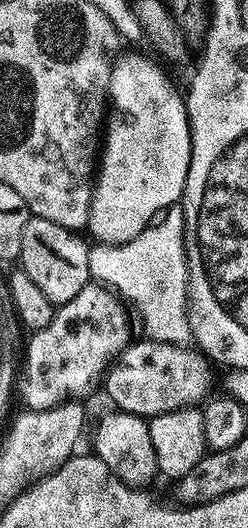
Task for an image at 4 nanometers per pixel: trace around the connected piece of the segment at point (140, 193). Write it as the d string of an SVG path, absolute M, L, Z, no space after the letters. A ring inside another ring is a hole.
M122 56L113 61L110 70L110 91L108 93L108 119L104 124L104 143L100 148L100 163L96 168L96 183L94 193L90 199L90 213L86 228L100 244L124 244L136 238L148 227L159 214L168 208L175 207L181 201L182 191L188 178L188 166L190 165L190 120L186 117L186 102L181 91L174 89L174 84L149 60L146 56Z

